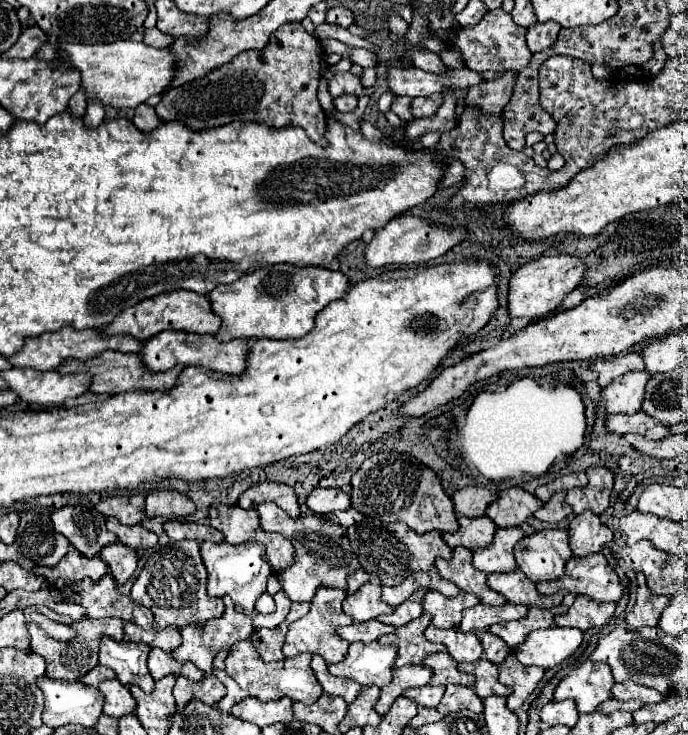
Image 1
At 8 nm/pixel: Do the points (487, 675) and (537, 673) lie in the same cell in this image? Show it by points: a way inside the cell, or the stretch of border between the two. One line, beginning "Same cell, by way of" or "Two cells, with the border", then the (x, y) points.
Two cells, with the border (498, 667), (499, 682), (502, 682), (503, 684), (505, 684), (505, 686), (508, 686), (512, 690), (511, 695), (509, 697), (506, 697)

